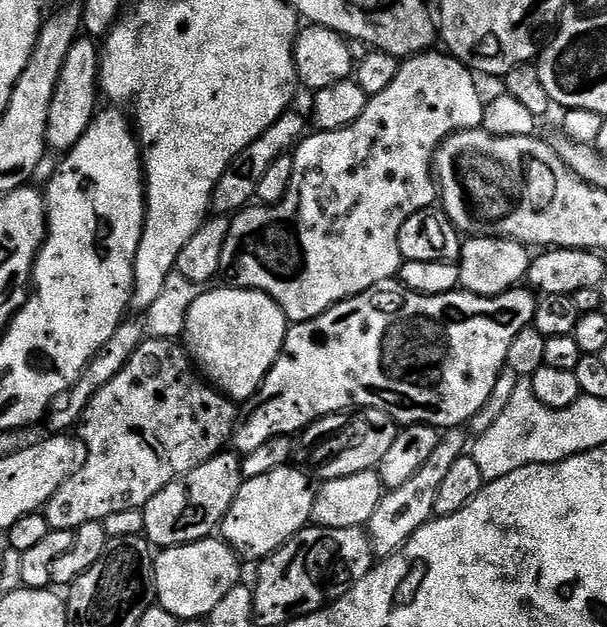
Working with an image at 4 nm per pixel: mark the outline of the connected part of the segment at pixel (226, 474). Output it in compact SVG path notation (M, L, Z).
M219 454L173 480L141 509L145 539L155 549L175 548L215 535L242 485L242 467L237 455Z

